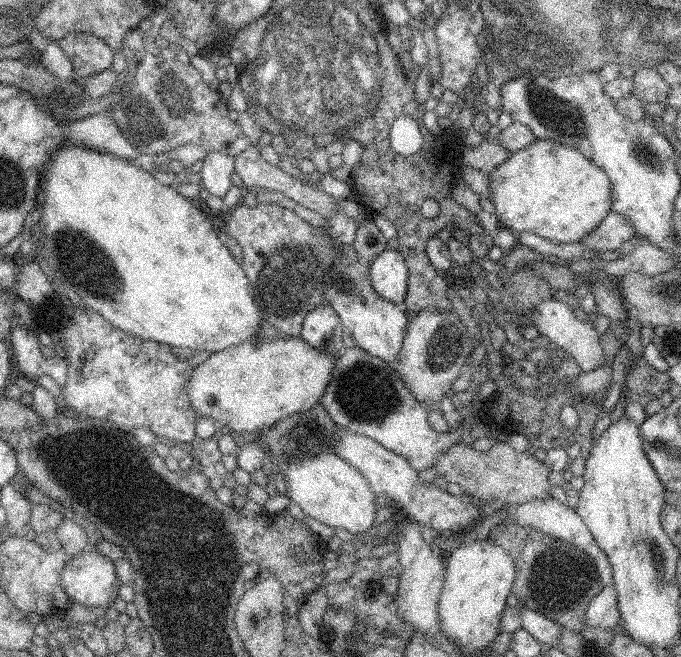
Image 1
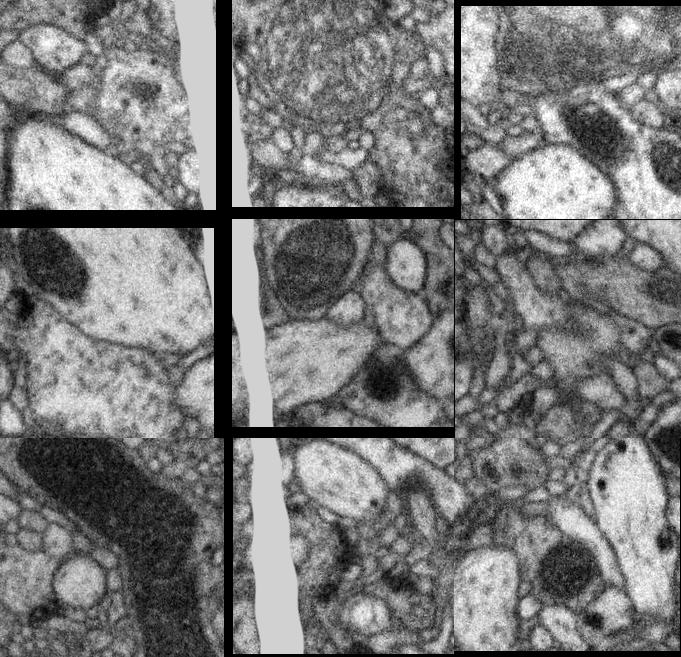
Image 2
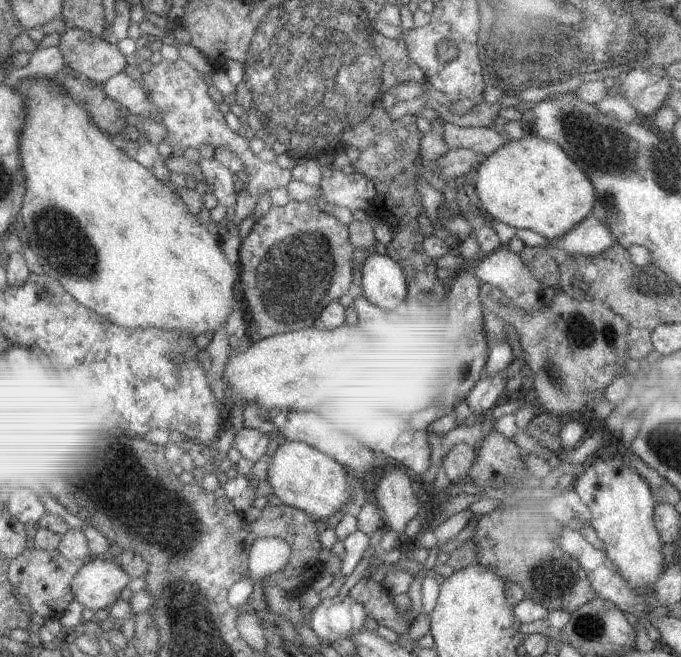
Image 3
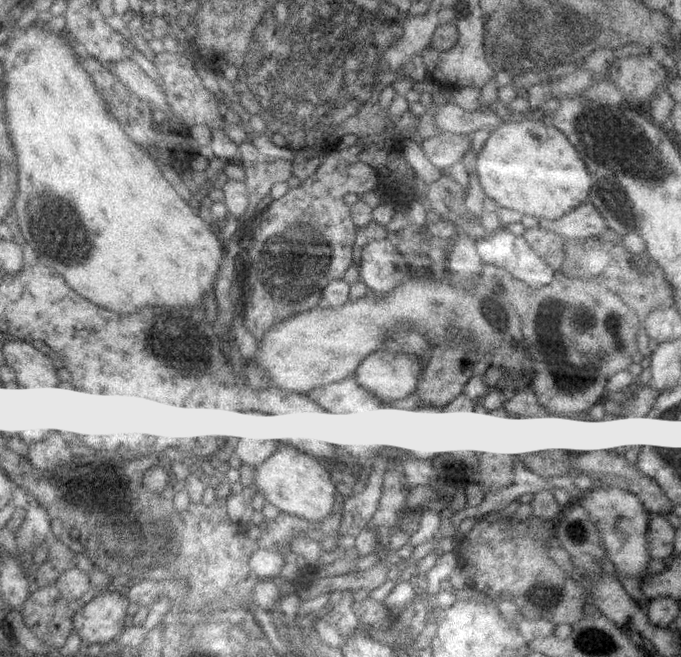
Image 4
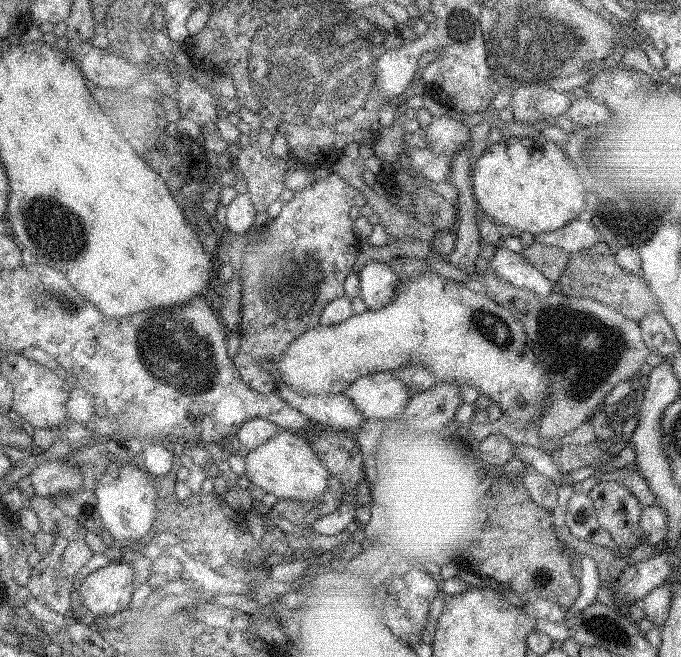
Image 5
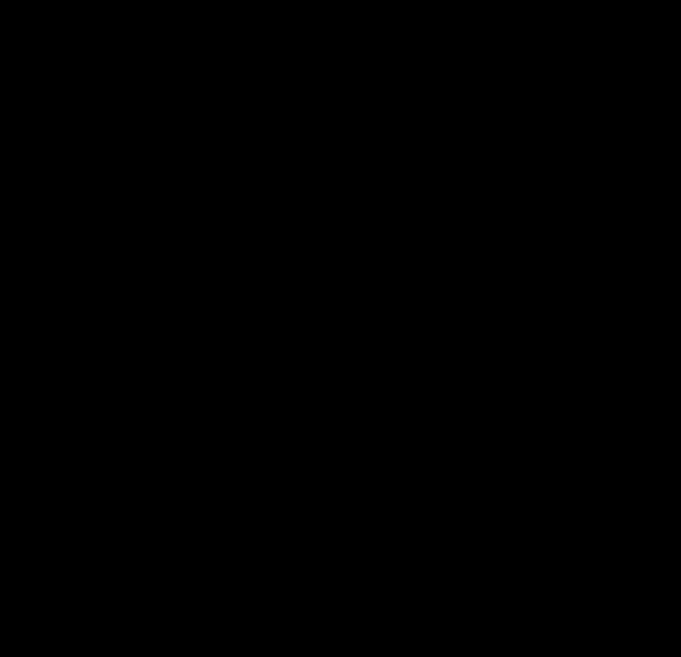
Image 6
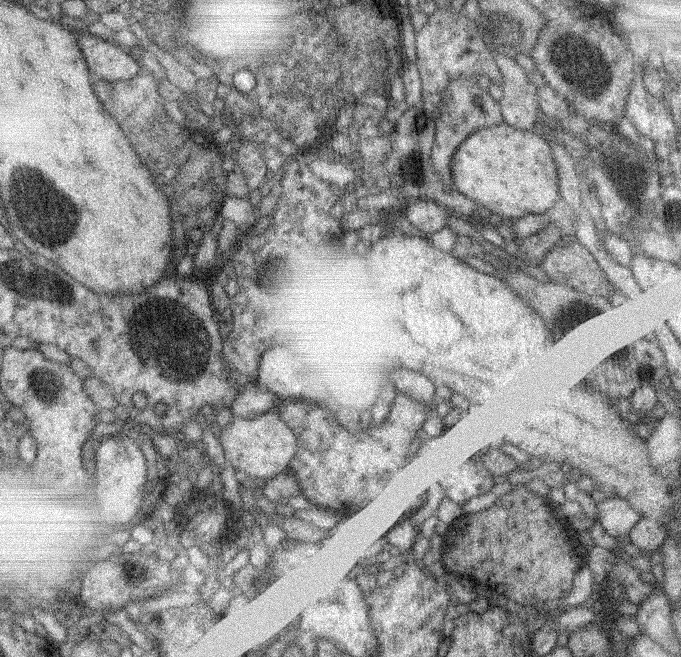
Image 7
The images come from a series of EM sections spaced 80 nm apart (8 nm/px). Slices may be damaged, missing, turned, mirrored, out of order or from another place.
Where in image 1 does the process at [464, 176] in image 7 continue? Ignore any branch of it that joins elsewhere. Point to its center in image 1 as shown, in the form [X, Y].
[549, 190]

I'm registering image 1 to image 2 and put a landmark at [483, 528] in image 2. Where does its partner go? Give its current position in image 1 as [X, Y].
[471, 535]

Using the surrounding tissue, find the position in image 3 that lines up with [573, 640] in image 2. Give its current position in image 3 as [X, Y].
[565, 647]

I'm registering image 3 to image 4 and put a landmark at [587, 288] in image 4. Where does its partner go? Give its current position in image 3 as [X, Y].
[586, 302]

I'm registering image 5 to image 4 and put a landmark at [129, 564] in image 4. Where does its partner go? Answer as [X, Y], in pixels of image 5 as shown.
[130, 538]

